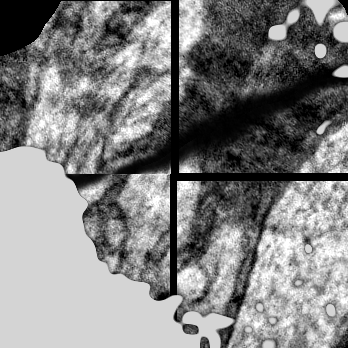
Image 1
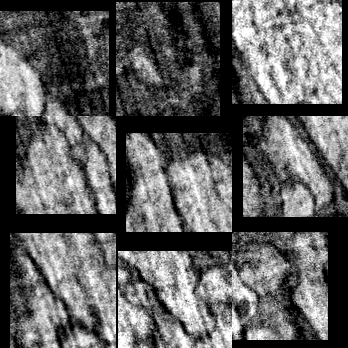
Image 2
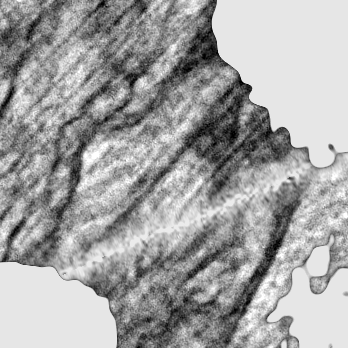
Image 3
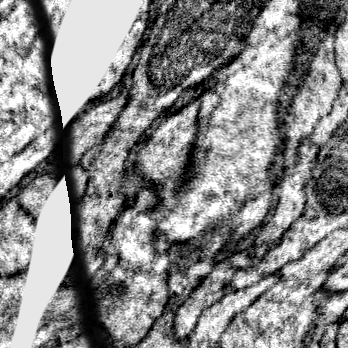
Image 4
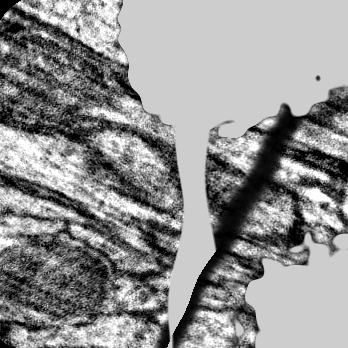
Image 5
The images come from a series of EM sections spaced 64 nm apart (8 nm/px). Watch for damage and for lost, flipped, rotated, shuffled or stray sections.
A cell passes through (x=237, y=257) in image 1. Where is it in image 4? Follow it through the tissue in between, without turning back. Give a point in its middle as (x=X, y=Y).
(x=86, y=133)

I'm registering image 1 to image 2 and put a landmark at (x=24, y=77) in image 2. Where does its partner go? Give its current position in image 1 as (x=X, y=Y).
(x=197, y=20)

